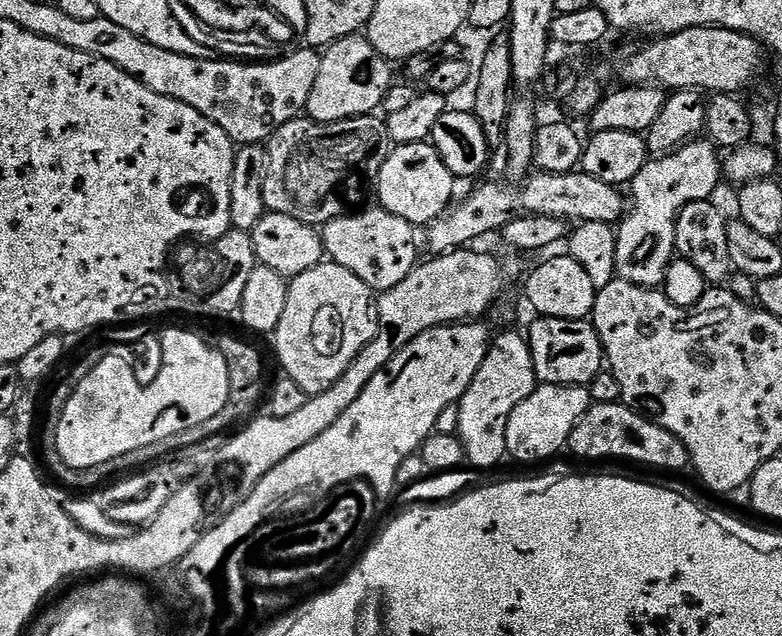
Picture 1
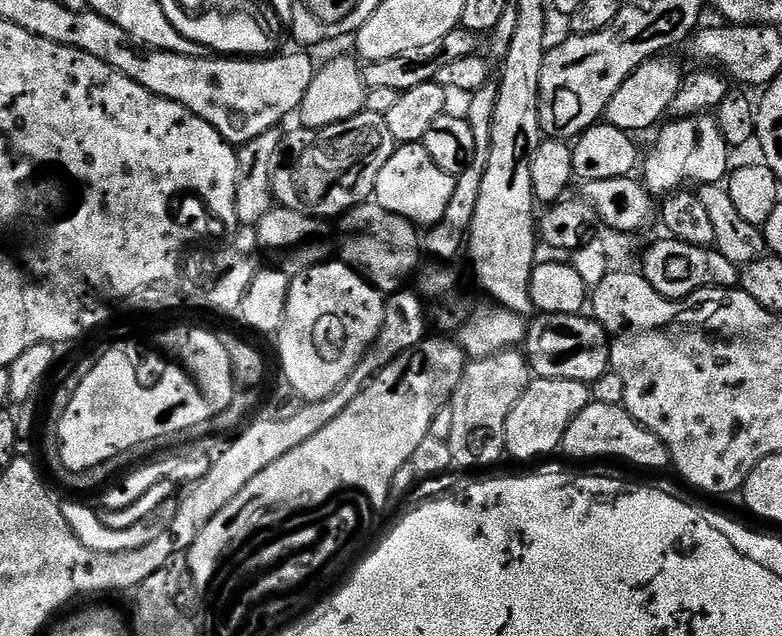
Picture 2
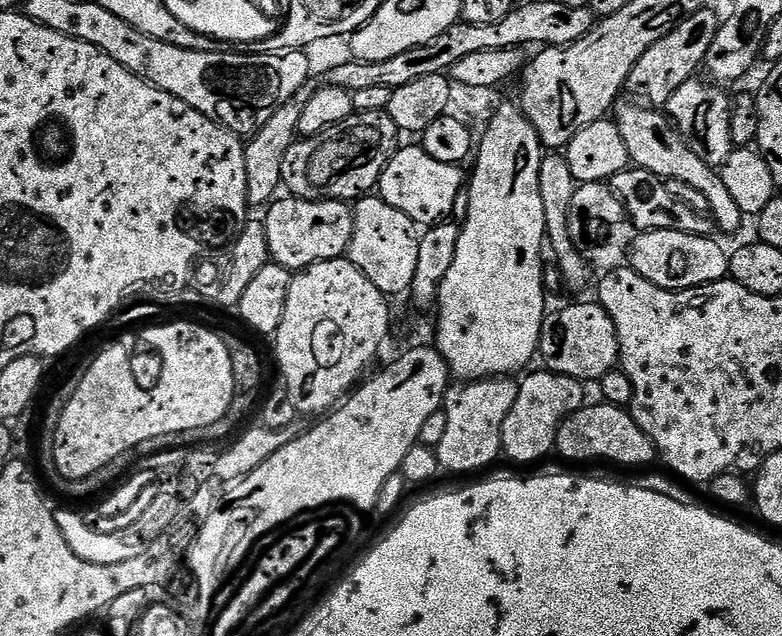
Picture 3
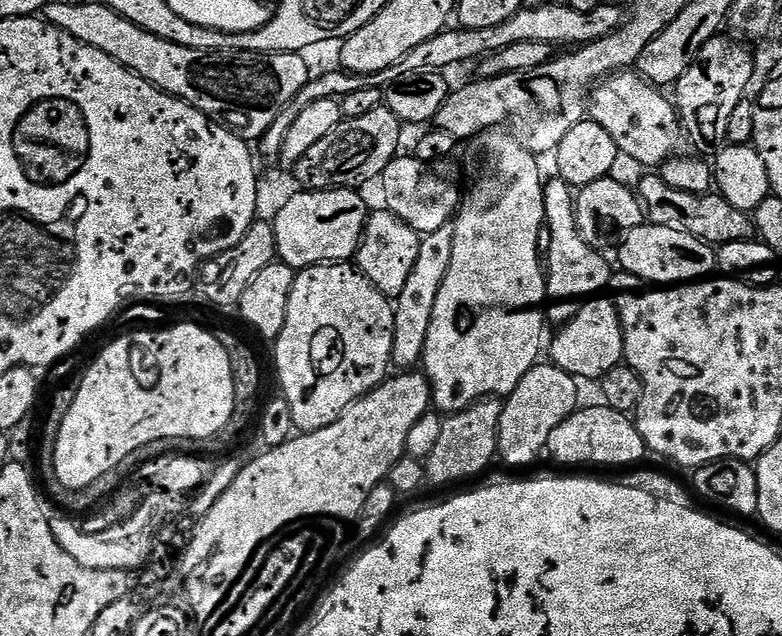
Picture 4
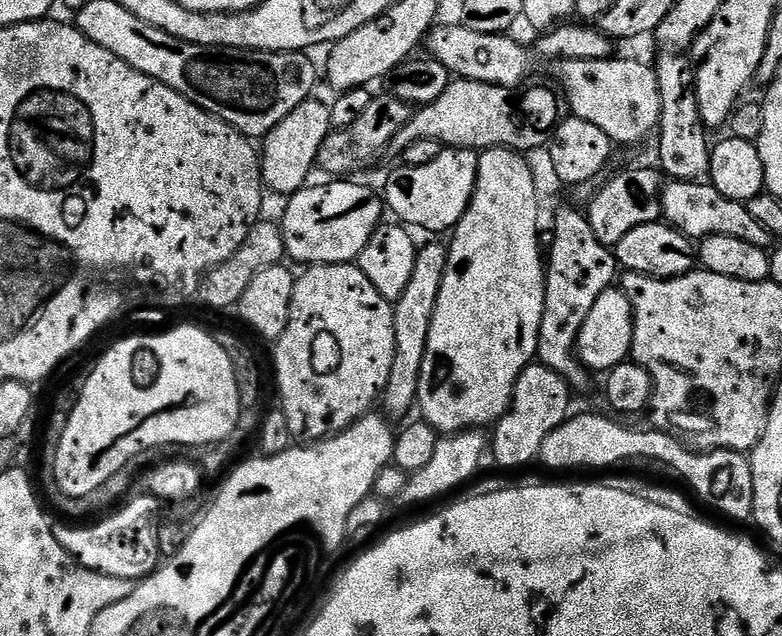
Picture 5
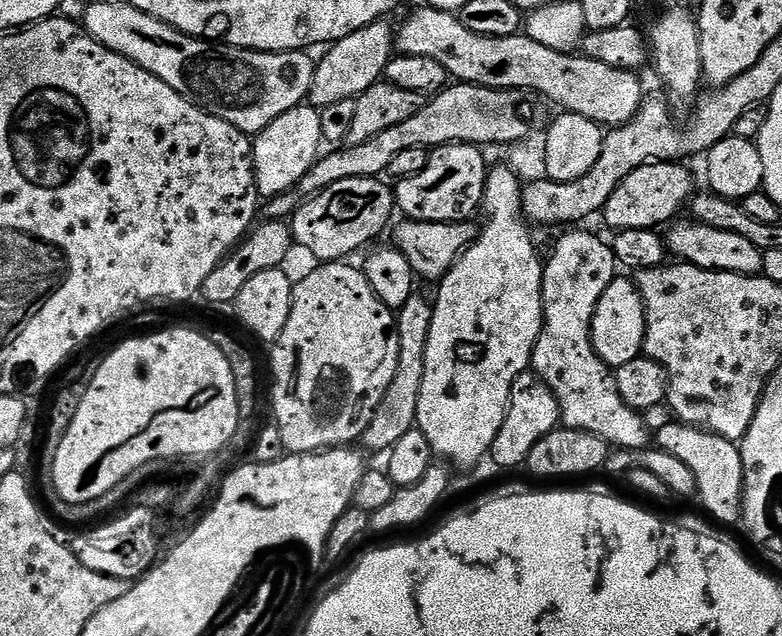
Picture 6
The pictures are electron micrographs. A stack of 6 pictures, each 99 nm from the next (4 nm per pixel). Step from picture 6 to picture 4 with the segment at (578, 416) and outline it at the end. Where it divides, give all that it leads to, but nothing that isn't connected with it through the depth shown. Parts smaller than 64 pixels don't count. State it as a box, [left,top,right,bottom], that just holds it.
[544,178,614,326]

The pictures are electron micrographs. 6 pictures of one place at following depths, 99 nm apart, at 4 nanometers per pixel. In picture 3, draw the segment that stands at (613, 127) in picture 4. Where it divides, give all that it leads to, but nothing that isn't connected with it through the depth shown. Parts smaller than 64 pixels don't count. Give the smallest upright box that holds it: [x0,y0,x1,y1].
[614,102,746,232]

